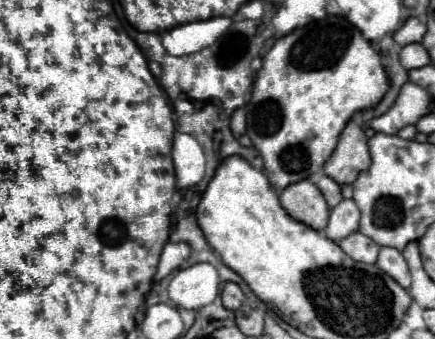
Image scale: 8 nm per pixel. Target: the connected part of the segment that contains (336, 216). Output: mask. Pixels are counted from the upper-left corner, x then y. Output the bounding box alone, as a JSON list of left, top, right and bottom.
[324,199,360,243]

